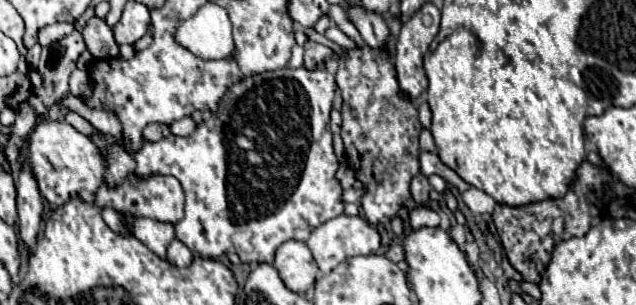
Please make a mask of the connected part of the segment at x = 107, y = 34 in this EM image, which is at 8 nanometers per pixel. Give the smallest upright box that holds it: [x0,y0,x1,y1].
[84,18,118,60]

